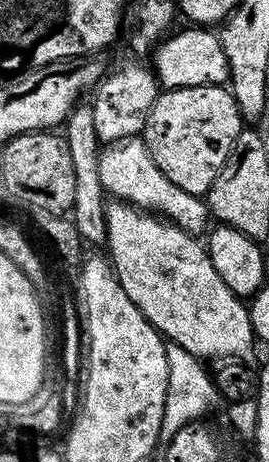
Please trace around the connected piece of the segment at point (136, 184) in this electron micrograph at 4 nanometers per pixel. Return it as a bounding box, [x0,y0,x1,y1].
[98,138,211,233]

